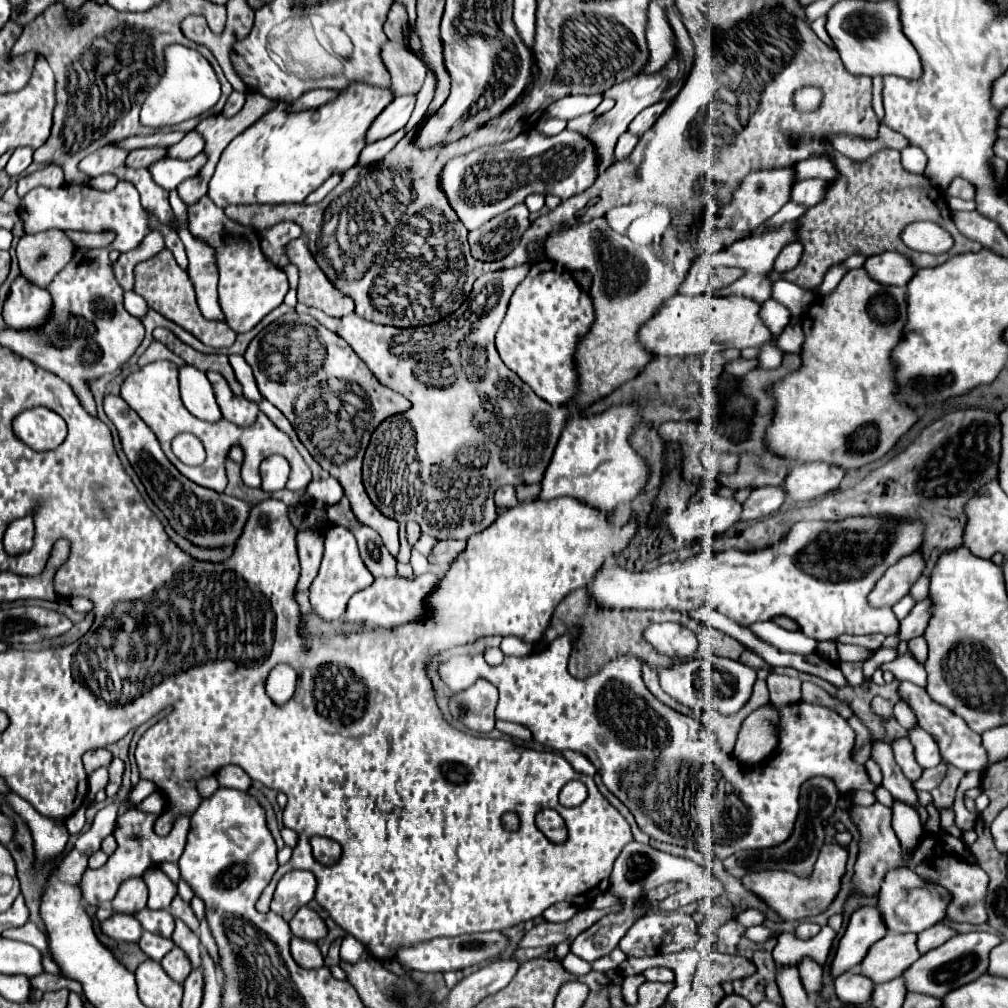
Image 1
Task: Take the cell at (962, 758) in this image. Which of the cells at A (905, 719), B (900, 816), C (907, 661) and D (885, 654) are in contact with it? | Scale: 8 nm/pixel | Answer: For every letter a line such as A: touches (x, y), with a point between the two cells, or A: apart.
A: touches (911, 709)
B: apart
C: touches (913, 683)
D: apart

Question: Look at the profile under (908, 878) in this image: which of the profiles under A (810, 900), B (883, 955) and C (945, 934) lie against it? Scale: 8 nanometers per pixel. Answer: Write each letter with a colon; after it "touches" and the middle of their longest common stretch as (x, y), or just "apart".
A: apart
B: touches (902, 933)
C: touches (929, 927)

